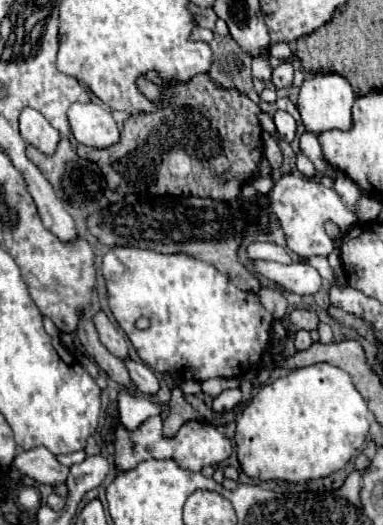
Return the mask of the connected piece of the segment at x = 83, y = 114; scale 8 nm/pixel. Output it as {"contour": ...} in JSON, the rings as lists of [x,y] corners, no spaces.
{"contour":[[[73,103],[67,117],[77,143],[105,149],[119,141],[119,129],[113,115],[99,103]]]}

